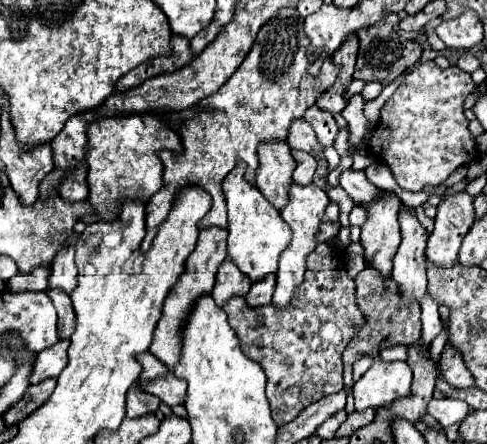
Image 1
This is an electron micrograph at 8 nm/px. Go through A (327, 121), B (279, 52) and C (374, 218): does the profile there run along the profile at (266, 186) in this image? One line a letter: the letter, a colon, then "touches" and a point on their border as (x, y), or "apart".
A: apart
B: touches (258, 156)
C: apart

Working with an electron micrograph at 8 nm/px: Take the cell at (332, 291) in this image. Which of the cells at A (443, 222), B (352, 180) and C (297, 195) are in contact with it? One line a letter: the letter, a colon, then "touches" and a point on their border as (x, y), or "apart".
A: apart
B: apart
C: touches (299, 283)

